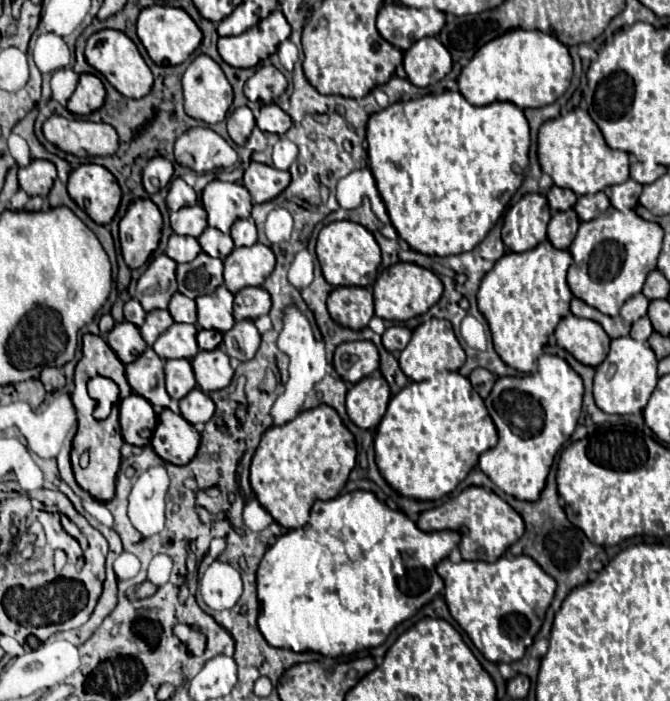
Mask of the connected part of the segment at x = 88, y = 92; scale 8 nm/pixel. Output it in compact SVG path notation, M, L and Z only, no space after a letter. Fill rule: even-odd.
M81 74L79 84L67 102L67 108L73 114L91 114L99 110L103 102L105 102L103 82L93 74Z

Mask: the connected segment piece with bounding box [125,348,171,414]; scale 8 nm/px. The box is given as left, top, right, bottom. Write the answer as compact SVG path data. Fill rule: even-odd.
M147 348L135 362L125 366L125 376L135 394L149 400L159 414L163 408L169 408L171 398L165 392L165 376L163 376L165 360L161 360L153 348Z

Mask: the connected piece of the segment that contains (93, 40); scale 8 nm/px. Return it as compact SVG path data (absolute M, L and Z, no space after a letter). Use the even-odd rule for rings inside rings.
M101 30L95 32L89 40L87 40L87 48L85 48L85 58L87 62L99 70L123 96L127 98L143 98L145 94L151 92L153 86L153 74L149 70L149 66L145 64L145 60L141 58L137 46L119 30Z

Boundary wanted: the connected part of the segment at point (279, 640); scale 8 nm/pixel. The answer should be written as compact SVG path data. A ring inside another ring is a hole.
M355 490L333 500L319 500L311 509L309 522L303 528L279 536L259 564L259 630L269 646L289 648L293 652L317 652L331 658L375 648L385 642L397 624L443 590L443 580L435 572L435 566L457 548L459 540L459 532L453 530L419 530L407 514L391 510L373 492Z

